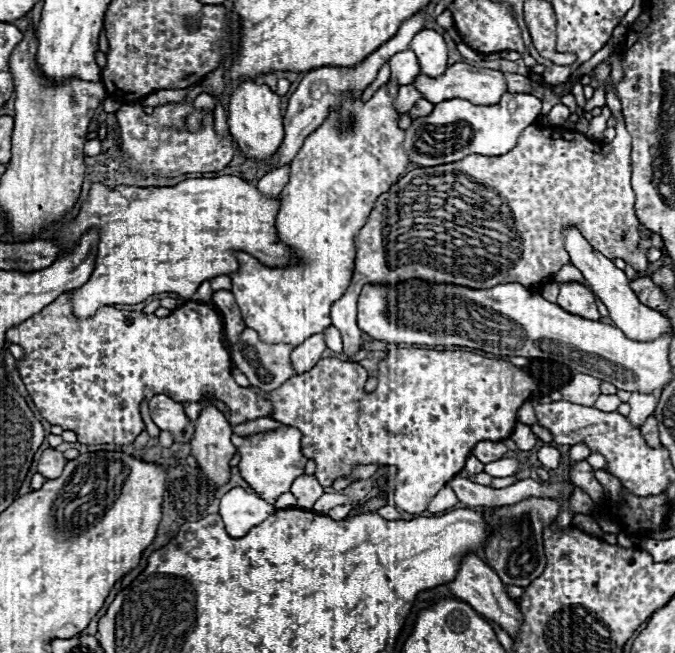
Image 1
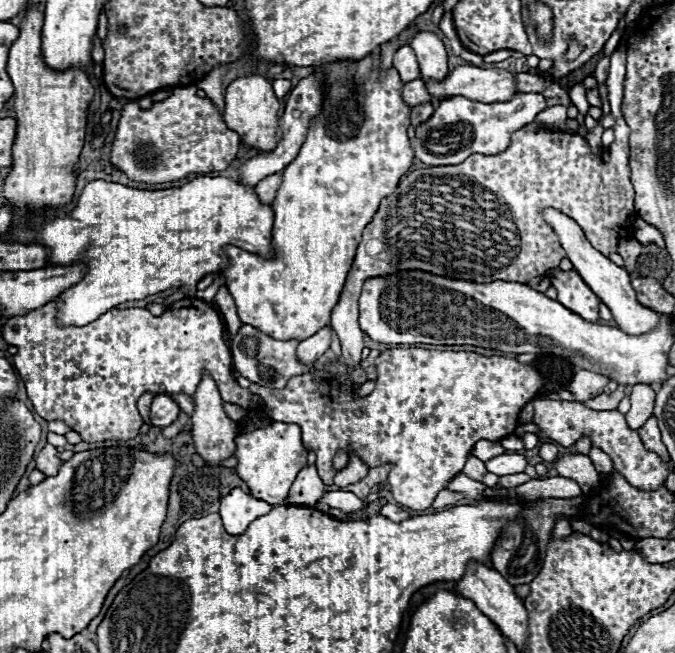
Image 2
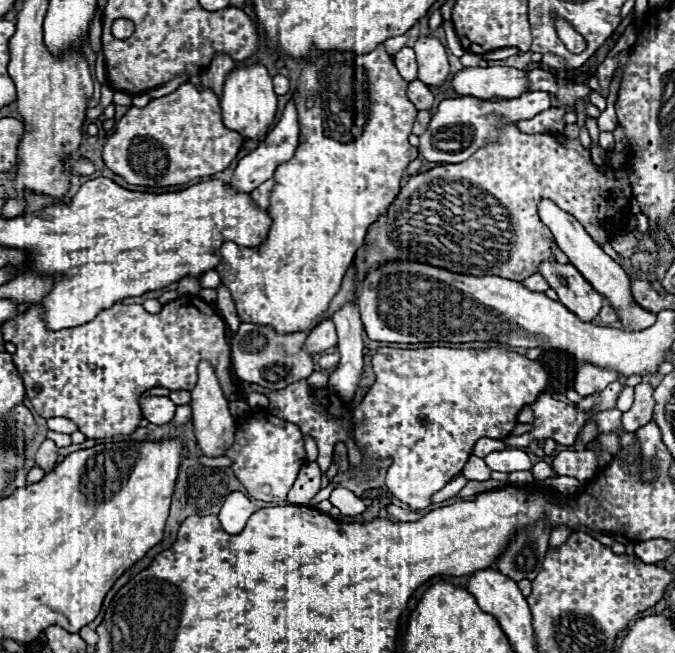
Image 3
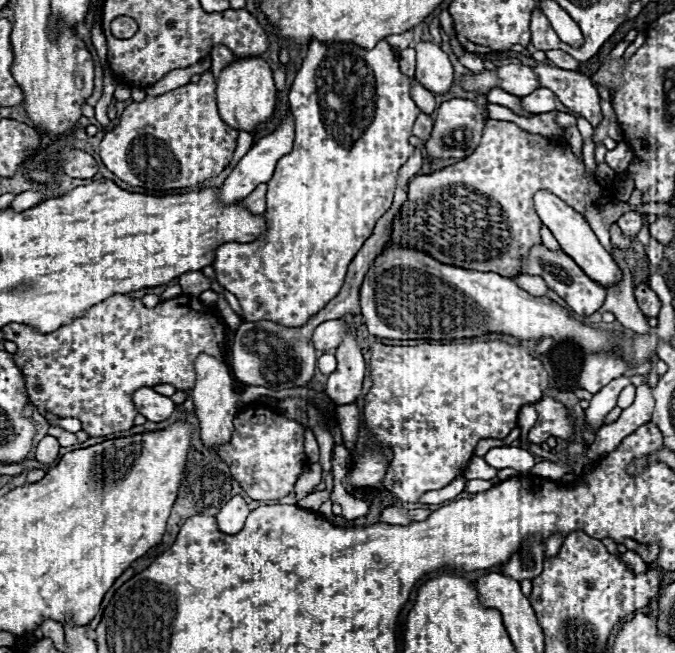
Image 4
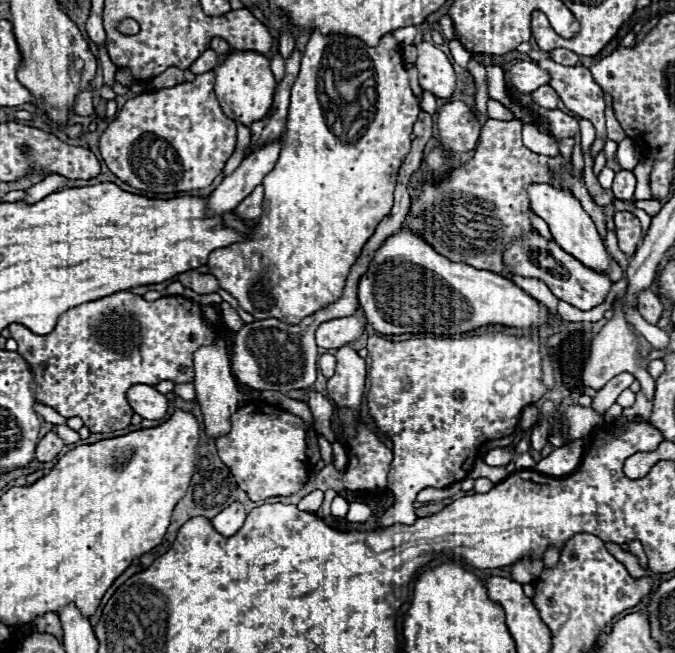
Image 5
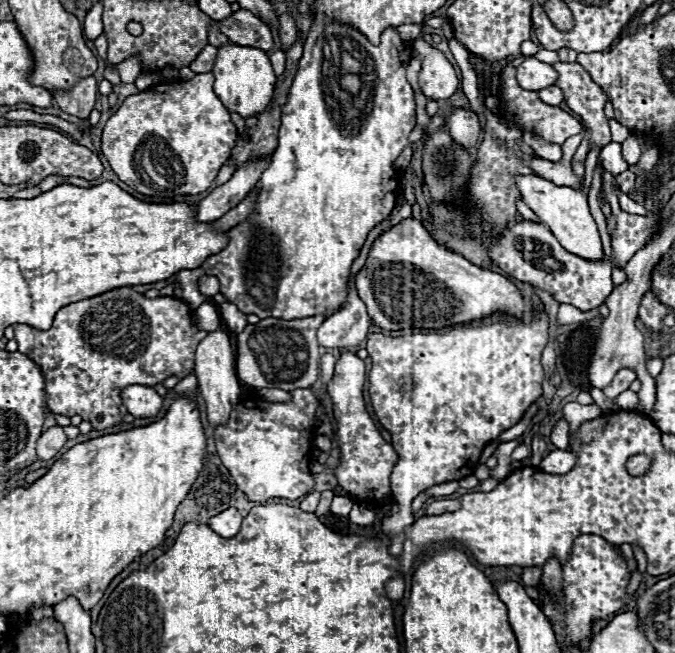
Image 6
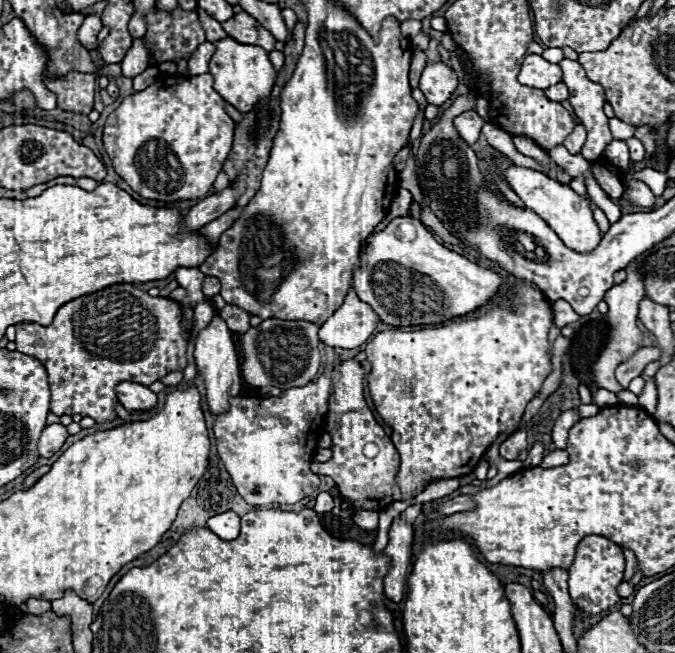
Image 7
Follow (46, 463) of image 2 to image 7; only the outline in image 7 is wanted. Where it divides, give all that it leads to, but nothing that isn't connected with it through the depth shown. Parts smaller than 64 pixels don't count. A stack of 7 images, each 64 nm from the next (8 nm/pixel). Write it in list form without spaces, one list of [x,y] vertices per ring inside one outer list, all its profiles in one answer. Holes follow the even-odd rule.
[[[48,424],[40,436],[40,442],[38,442],[38,452],[40,456],[44,458],[50,458],[56,450],[62,448],[62,444],[66,442],[68,438],[68,432],[66,432],[66,426],[62,424]]]

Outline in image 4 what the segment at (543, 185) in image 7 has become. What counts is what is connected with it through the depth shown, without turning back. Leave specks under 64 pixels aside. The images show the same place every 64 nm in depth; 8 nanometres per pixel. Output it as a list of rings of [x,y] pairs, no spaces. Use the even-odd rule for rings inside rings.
[[[536,192],[534,194],[534,208],[540,216],[540,220],[552,230],[554,238],[558,240],[560,248],[596,282],[600,282],[602,286],[614,286],[622,280],[622,272],[616,266],[616,262],[612,260],[610,252],[606,252],[606,248],[600,244],[600,240],[596,238],[596,234],[592,232],[588,220],[584,216],[580,216],[580,212],[576,212],[574,208],[568,208],[568,204],[564,204],[564,200],[560,200],[558,196],[552,196],[552,192]]]

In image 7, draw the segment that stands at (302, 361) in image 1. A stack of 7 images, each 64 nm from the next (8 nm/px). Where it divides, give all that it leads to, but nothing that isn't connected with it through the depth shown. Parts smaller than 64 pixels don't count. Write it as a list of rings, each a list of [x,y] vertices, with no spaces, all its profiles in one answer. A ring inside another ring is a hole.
[[[350,290],[344,304],[320,326],[318,338],[326,346],[356,348],[374,334],[378,322],[380,318],[372,312],[370,304],[364,304],[356,292]]]

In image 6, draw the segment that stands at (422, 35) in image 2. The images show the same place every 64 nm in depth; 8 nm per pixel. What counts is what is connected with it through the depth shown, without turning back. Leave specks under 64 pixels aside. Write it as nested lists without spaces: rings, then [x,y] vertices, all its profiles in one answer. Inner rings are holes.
[[[416,38],[412,46],[422,58],[420,88],[424,96],[430,100],[448,100],[458,88],[458,76],[454,72],[454,66],[424,38]]]

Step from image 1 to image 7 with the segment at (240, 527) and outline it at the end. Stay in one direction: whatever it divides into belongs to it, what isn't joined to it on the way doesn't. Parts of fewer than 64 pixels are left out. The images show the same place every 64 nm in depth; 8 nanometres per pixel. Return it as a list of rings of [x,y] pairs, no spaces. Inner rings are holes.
[[[224,512],[224,514],[212,516],[206,528],[214,532],[220,540],[234,540],[240,534],[240,518],[234,512]]]

